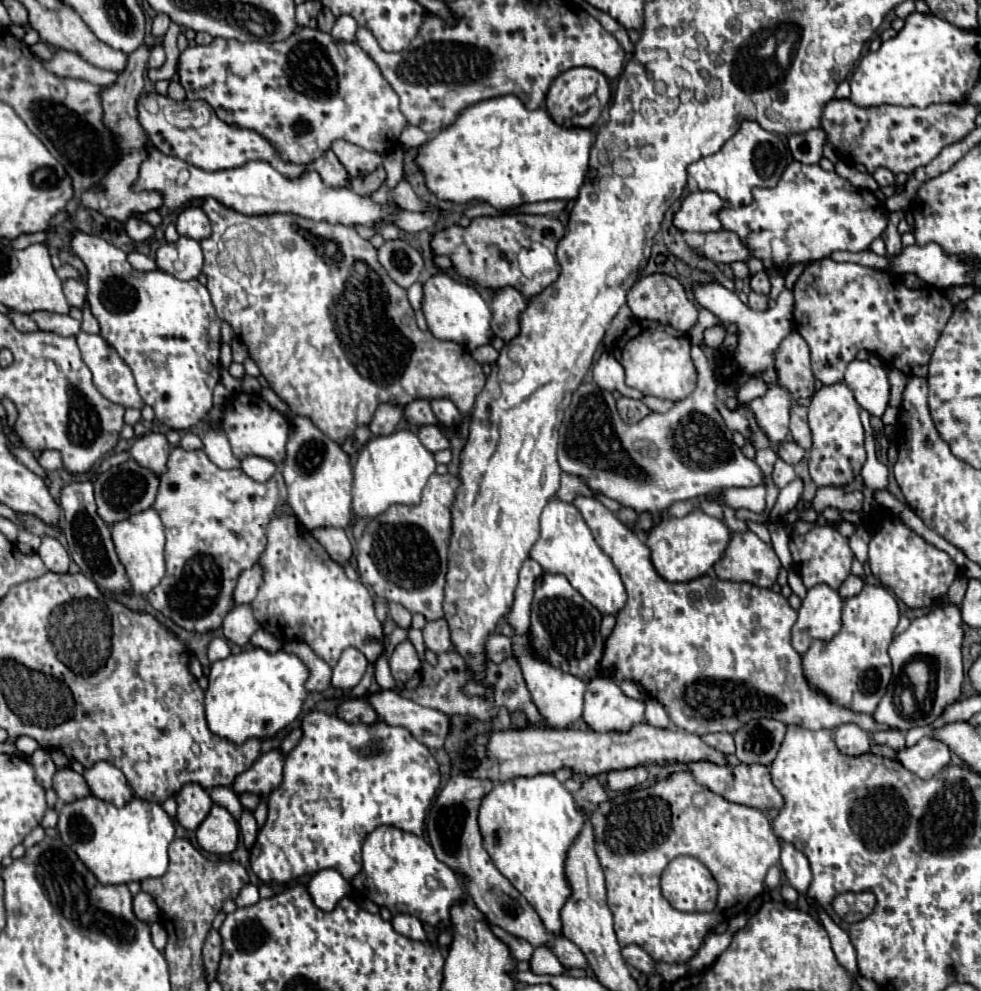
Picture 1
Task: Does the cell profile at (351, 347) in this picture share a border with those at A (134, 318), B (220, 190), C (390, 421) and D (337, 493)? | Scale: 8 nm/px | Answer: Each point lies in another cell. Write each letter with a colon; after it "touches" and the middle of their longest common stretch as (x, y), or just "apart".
A: touches (213, 303)
B: touches (276, 213)
C: touches (384, 402)
D: touches (318, 428)

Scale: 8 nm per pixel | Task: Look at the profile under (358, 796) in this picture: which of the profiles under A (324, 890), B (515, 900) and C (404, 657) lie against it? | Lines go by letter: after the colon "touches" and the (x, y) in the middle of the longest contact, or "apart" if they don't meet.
A: touches (335, 870)
B: touches (428, 810)
C: apart

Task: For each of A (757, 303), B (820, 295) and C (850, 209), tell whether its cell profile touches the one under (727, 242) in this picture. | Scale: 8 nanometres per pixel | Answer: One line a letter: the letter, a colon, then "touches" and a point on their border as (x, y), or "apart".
A: apart
B: apart
C: touches (740, 239)

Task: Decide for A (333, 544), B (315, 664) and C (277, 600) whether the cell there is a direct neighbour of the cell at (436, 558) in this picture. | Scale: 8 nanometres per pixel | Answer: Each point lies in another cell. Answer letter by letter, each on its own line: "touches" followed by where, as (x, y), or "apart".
A: touches (353, 552)
B: apart
C: touches (365, 585)

